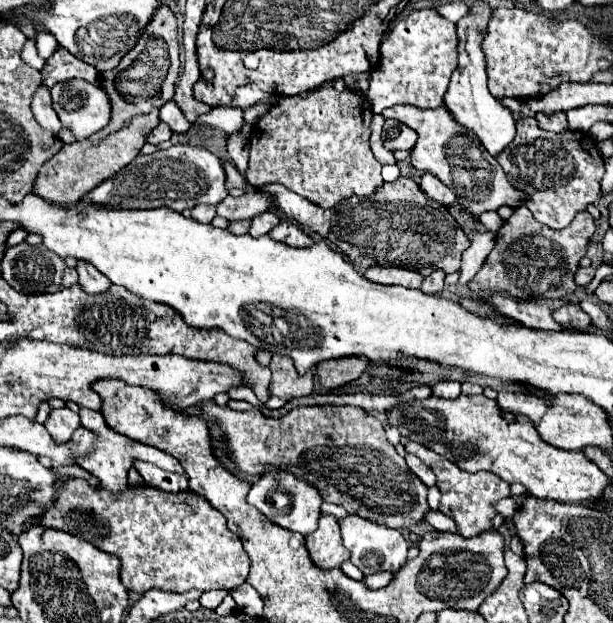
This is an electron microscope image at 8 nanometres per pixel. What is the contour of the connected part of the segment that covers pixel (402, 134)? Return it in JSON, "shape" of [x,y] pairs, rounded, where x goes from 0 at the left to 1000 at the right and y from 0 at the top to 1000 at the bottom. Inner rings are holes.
{"shape":[[[628,193],[625,202],[625,234],[638,244],[644,241],[670,241],[677,234],[680,215],[677,210],[661,199],[654,199],[648,193]]]}

